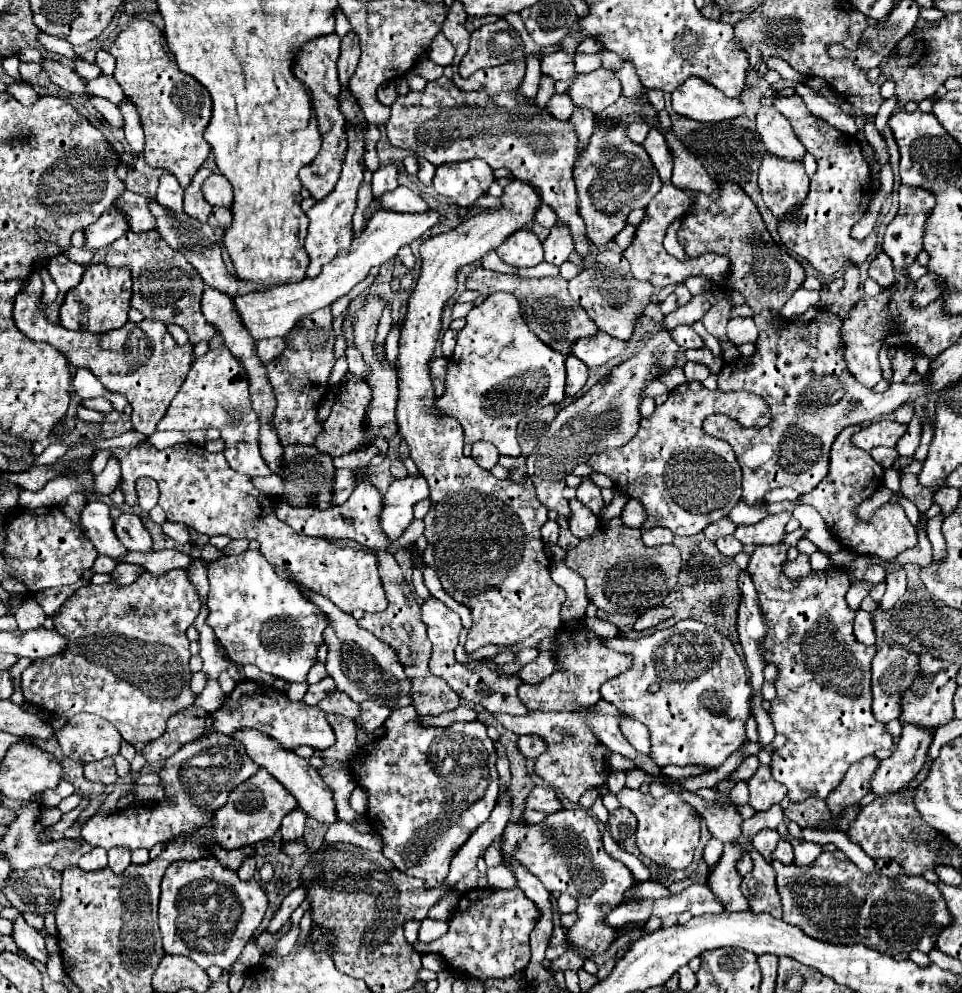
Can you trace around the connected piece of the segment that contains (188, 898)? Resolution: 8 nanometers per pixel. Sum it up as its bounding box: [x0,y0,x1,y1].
[159,856,267,970]

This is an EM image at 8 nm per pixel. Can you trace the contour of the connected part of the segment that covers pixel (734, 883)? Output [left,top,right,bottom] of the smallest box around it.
[707,842,747,912]

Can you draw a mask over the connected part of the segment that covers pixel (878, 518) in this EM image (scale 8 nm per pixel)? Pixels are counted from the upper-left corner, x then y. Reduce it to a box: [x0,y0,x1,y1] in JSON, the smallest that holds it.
[769,426,915,558]

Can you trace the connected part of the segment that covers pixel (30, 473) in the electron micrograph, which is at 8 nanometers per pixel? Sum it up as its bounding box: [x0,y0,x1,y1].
[1,466,55,492]

